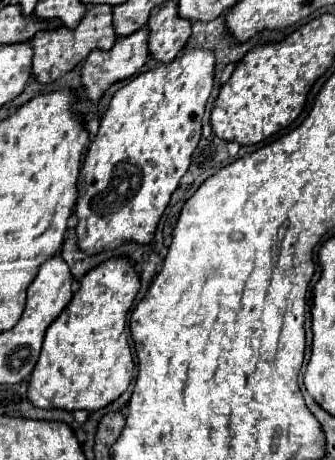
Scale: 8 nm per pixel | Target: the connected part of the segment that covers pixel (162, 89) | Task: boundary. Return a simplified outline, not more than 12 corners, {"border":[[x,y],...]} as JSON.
{"border":[[214,53],[116,91],[76,239],[148,245],[202,137]]}

